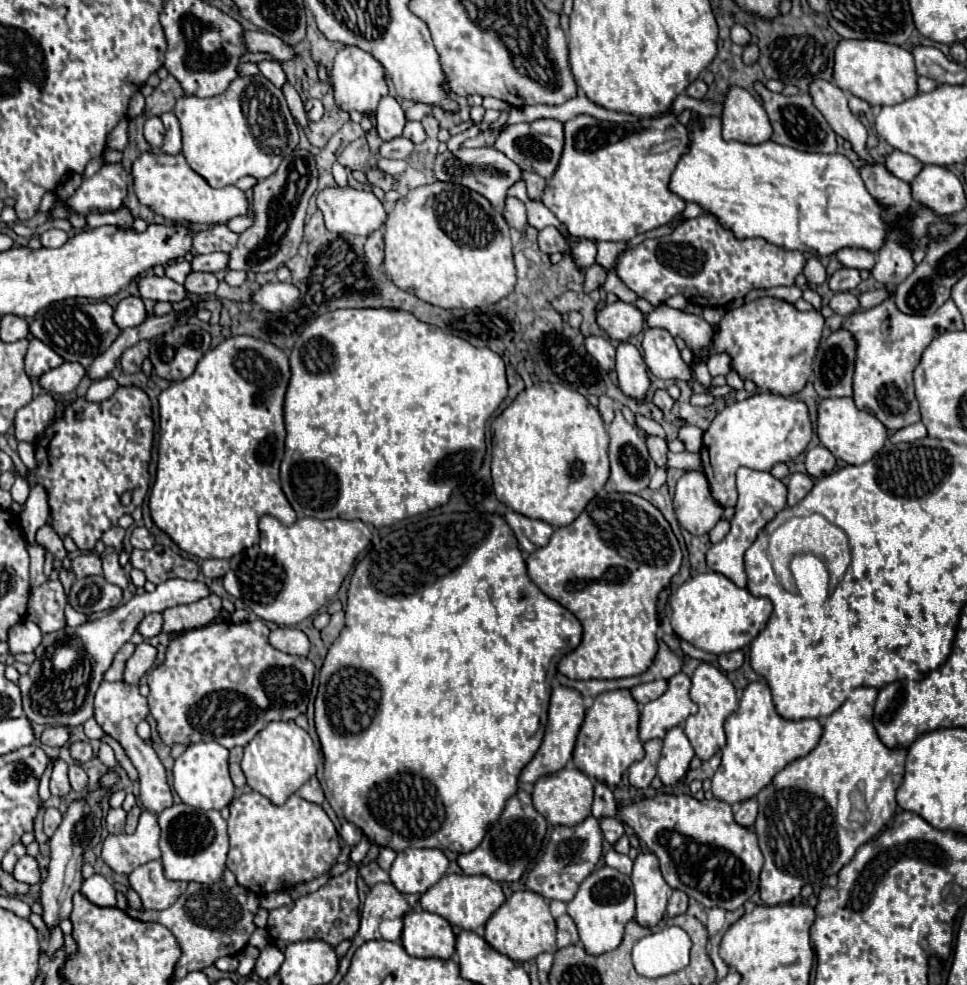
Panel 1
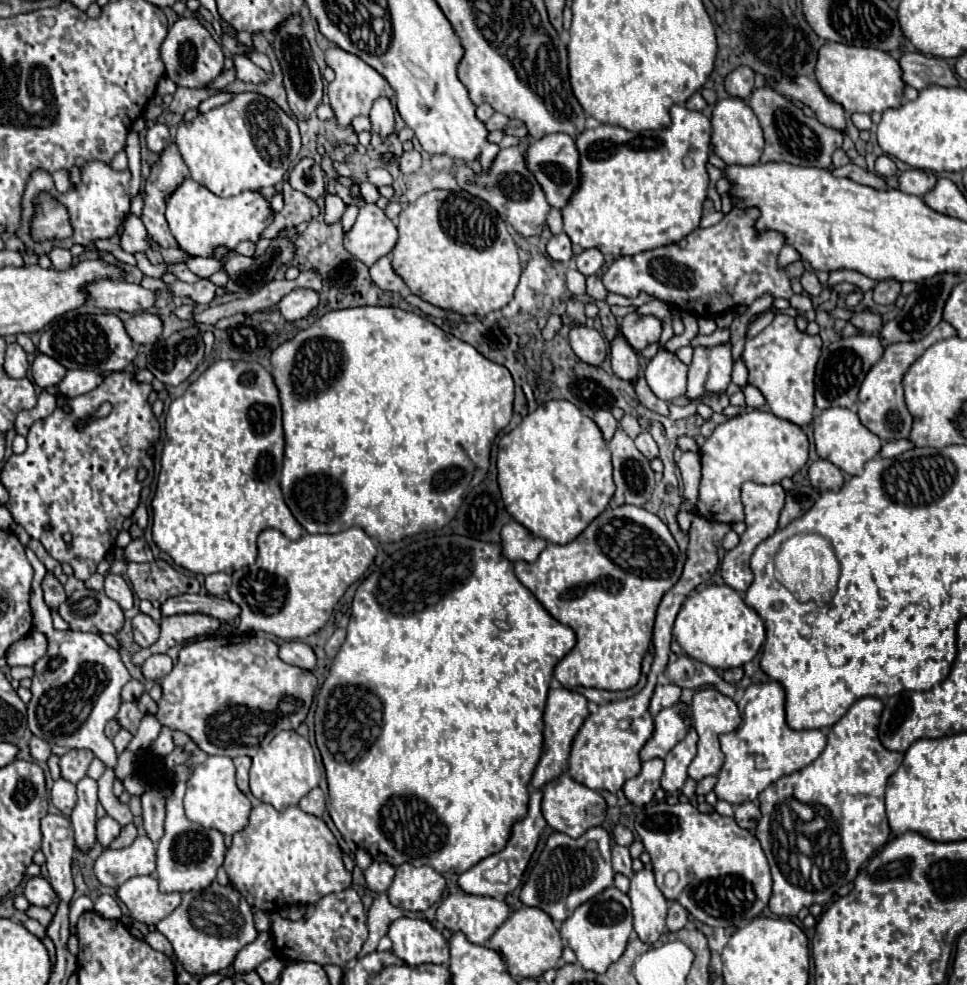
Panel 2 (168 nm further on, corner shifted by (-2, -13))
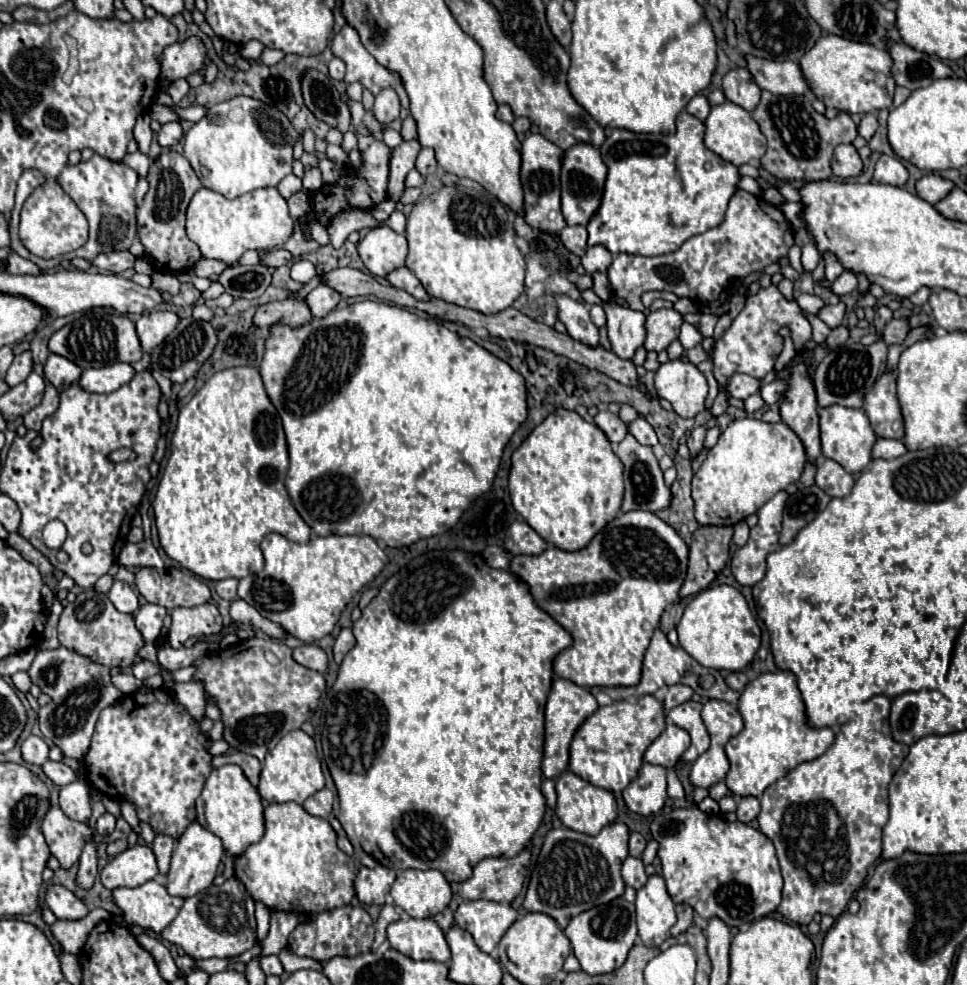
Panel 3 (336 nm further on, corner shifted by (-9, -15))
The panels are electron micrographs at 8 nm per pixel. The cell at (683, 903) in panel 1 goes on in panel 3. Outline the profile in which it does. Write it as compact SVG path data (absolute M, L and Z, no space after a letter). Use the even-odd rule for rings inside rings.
M677 904L677 922L671 928L671 934L679 936L681 932L685 932L691 926L691 920L693 920L693 908L687 904Z

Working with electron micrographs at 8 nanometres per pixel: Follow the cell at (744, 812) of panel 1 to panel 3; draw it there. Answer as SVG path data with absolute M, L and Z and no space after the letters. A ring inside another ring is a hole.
M747 796L747 798L741 798L739 804L737 804L737 820L739 822L751 822L757 818L757 814L761 812L761 804L757 798L753 796Z

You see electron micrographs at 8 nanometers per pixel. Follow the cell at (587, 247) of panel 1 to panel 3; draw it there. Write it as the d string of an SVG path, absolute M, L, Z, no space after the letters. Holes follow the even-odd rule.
M601 244L587 248L585 256L581 256L581 266L589 274L593 274L593 272L605 272L611 262L613 262L611 252L607 248L601 248Z

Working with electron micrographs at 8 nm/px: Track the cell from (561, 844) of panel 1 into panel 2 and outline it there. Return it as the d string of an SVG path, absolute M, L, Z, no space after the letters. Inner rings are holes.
M590 828L580 838L554 832L540 854L538 864L522 886L520 902L544 910L556 922L564 922L582 902L608 888L612 880L614 870L610 864L610 834L604 828Z

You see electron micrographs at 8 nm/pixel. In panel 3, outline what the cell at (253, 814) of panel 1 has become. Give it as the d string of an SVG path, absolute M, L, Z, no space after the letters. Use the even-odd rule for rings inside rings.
M295 802L285 804L269 804L265 808L265 834L257 844L251 844L237 860L235 860L235 876L245 884L247 892L253 900L263 902L271 910L285 910L285 912L307 912L317 914L325 910L333 910L345 906L353 900L353 880L357 868L351 856L337 848L337 834L331 824L323 818L311 816L303 810L303 806Z

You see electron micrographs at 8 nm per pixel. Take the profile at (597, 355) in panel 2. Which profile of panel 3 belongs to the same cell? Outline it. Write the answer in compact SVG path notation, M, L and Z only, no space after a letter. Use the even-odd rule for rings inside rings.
M553 294L553 298L557 302L557 318L565 324L567 334L573 340L579 340L589 346L597 346L599 344L599 330L591 322L587 306L583 306L583 302L569 298L567 294Z

